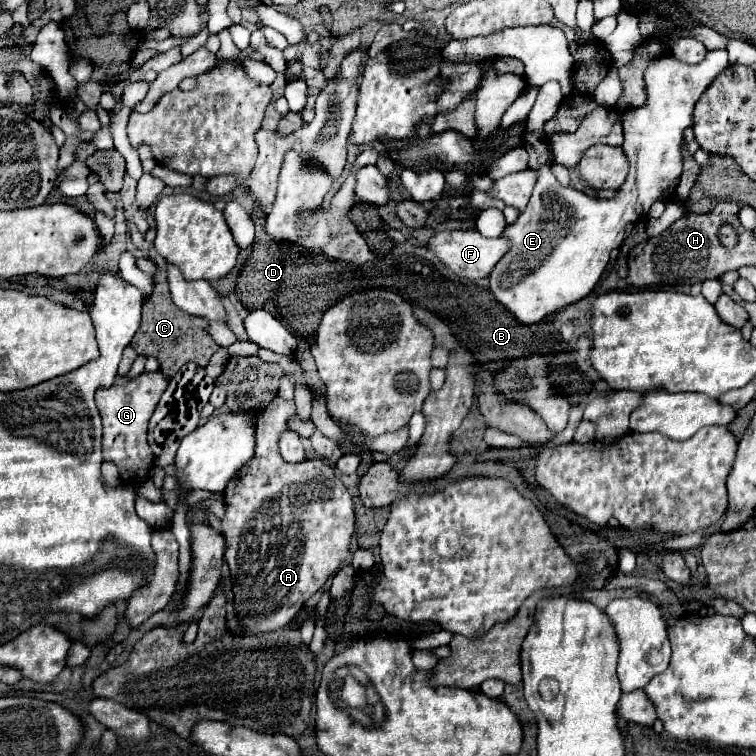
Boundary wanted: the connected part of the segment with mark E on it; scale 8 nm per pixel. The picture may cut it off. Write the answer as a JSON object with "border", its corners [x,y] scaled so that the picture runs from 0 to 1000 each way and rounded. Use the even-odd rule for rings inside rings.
{"border":[[[939,66],[934,77],[923,85],[902,85],[899,79],[892,79],[889,71],[878,71],[870,79],[860,82],[854,95],[852,95],[852,108],[854,108],[854,138],[849,143],[833,143],[823,148],[823,167],[825,167],[825,190],[823,198],[831,209],[831,235],[820,246],[817,257],[807,265],[786,265],[783,259],[759,251],[754,246],[741,246],[735,241],[735,233],[730,230],[728,220],[728,198],[722,196],[722,177],[720,177],[720,164],[735,151],[741,135],[743,135],[743,122],[735,108],[725,108],[714,116],[712,130],[696,156],[696,198],[701,204],[701,225],[712,230],[704,262],[698,267],[698,275],[688,283],[688,288],[677,296],[669,296],[664,312],[677,320],[675,331],[653,357],[648,360],[648,384],[656,392],[659,399],[664,399],[690,429],[709,429],[720,418],[733,415],[735,410],[754,405],[772,392],[783,386],[788,373],[794,370],[804,344],[807,333],[823,323],[828,315],[828,307],[833,296],[841,296],[844,291],[857,286],[857,278],[865,267],[881,265],[884,259],[892,257],[899,230],[902,230],[902,185],[905,185],[905,172],[915,167],[915,146],[929,122],[937,116],[937,111],[950,101],[963,87],[963,69],[960,66]]]}

